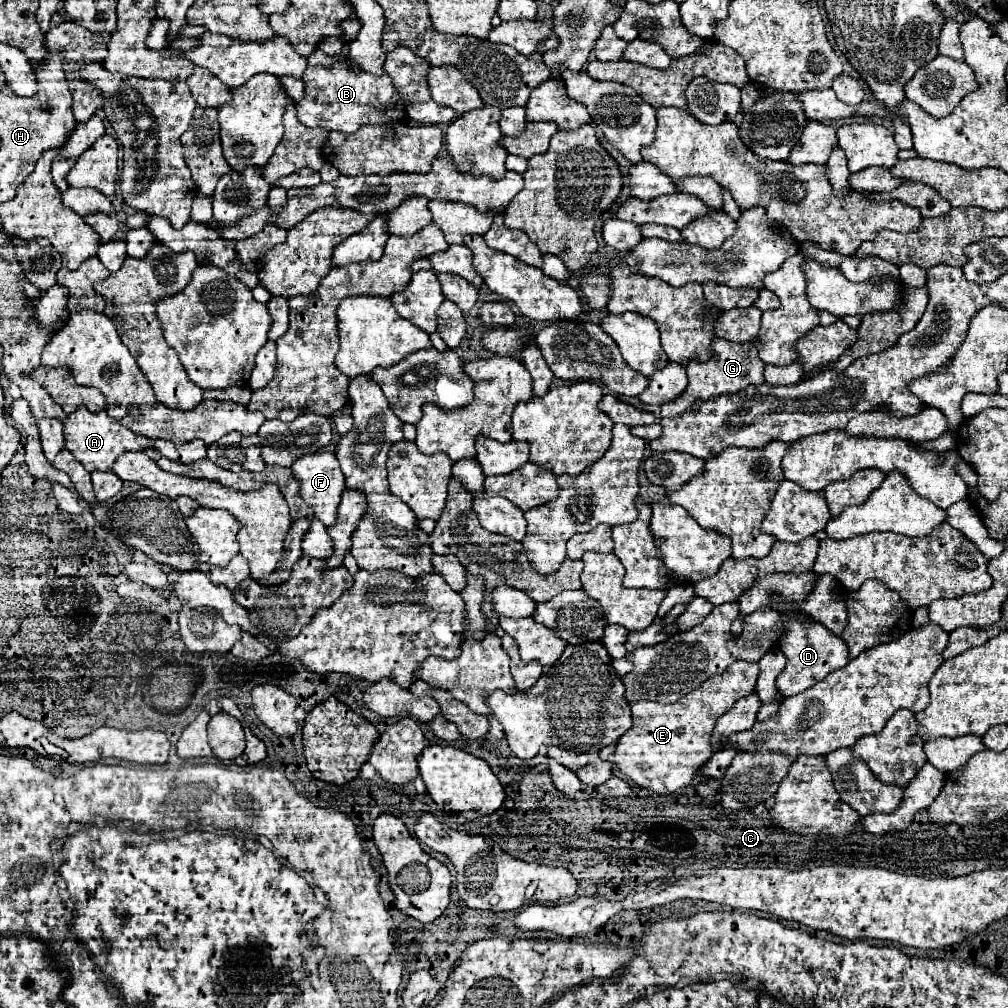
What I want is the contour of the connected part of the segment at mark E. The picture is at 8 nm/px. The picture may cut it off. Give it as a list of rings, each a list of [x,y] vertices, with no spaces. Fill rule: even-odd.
[[[732,662],[724,674],[708,678],[698,690],[692,690],[674,704],[634,702],[632,728],[618,738],[612,762],[624,778],[656,794],[672,794],[688,786],[696,770],[712,756],[710,736],[716,720],[730,710],[738,698],[754,692],[756,678],[756,664]]]

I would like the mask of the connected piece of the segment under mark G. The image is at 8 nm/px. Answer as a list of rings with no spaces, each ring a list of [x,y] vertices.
[[[716,338],[716,342],[712,342],[712,358],[708,362],[690,362],[686,366],[686,374],[690,380],[688,388],[680,398],[662,406],[662,418],[678,418],[682,412],[686,412],[694,404],[696,398],[706,400],[722,394],[736,394],[740,390],[746,390],[752,384],[754,386],[762,384],[764,382],[762,370],[764,370],[764,362],[760,362],[756,354],[756,346],[752,342],[736,344],[736,342]]]

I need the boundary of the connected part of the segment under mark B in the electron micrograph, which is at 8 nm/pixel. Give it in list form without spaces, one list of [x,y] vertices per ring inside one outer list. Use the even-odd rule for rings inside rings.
[[[336,62],[332,68],[308,66],[304,72],[304,98],[296,104],[298,120],[308,128],[326,128],[354,134],[364,124],[390,124],[406,118],[404,104],[388,74],[374,76],[356,72],[346,62]]]

